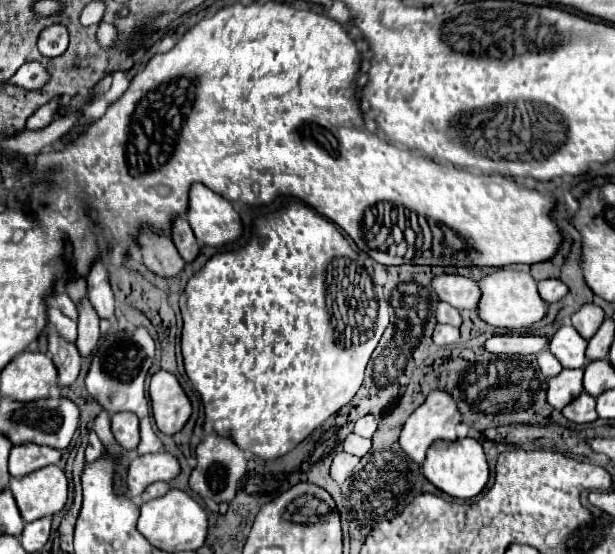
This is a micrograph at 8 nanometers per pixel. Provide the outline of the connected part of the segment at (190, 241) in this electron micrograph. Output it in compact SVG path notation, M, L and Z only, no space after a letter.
M178 215L176 219L172 219L172 229L170 231L172 231L170 237L172 237L172 241L174 241L180 257L186 263L194 261L200 247L198 247L198 241L196 241L196 237L194 237L194 233L192 233L186 217L184 215Z

